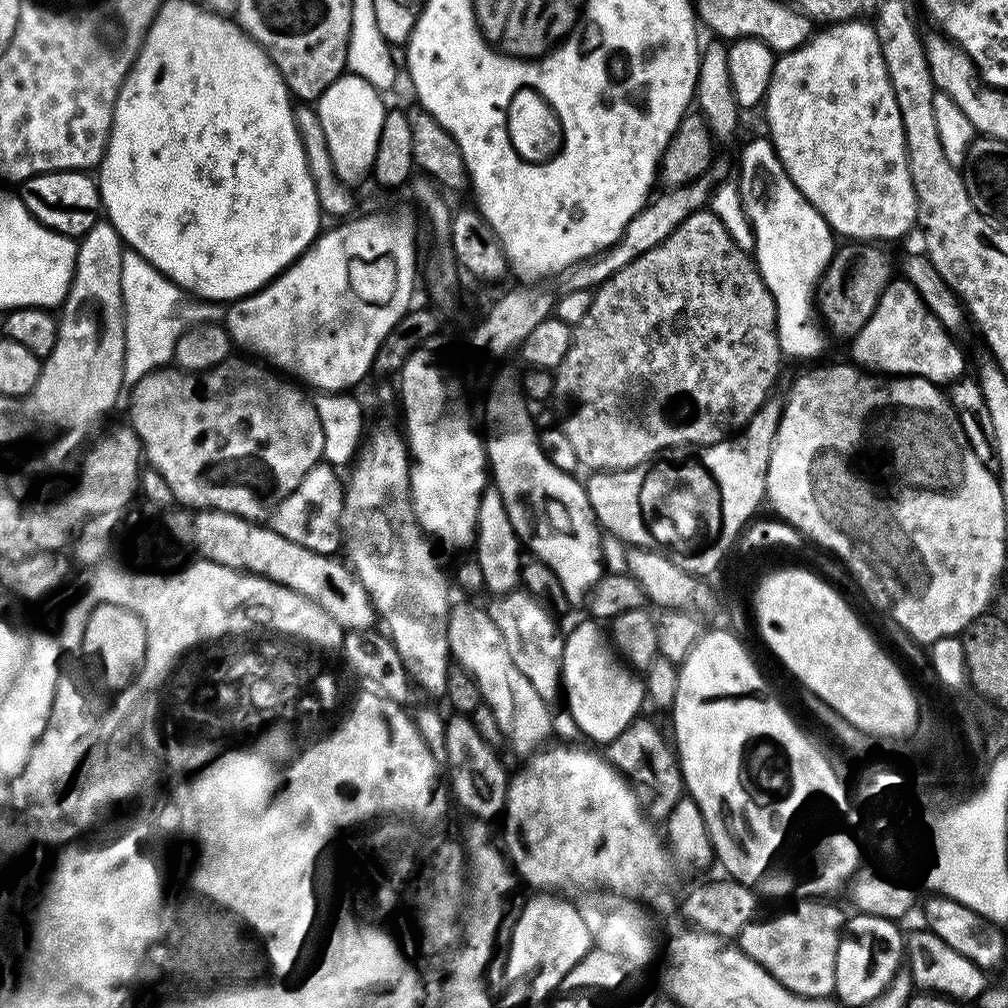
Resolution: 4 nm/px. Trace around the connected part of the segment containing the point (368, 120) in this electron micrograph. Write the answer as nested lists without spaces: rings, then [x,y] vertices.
[[[342,74],[315,101],[314,107],[326,130],[326,146],[330,146],[330,158],[336,173],[342,178],[364,176],[372,172],[376,160],[376,147],[384,125],[385,105],[380,105],[378,93],[370,82],[351,74]]]

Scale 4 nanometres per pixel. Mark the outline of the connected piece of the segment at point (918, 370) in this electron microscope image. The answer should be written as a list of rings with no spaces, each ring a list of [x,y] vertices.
[[[904,278],[888,284],[874,314],[854,338],[857,350],[864,355],[858,360],[861,367],[884,376],[921,376],[941,386],[965,375],[966,360],[955,342]]]

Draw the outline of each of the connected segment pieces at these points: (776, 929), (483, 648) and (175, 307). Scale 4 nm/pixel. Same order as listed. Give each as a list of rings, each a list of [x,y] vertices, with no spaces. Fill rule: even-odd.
[[[800,898],[789,908],[780,908],[769,916],[761,915],[743,928],[738,937],[741,948],[758,966],[762,966],[786,990],[802,998],[829,999],[835,993],[834,966],[838,946],[844,934],[846,912],[828,898]]]
[[[476,604],[451,605],[448,614],[448,650],[451,659],[476,679],[481,697],[492,707],[492,716],[501,734],[510,736],[512,748],[520,758],[526,758],[537,751],[552,732],[549,705],[534,690],[534,686],[526,682],[518,666],[514,666],[498,626],[494,626],[483,607],[479,608]]]
[[[125,251],[122,258],[122,294],[124,295],[124,329],[126,354],[122,382],[131,390],[146,374],[171,365],[174,346],[178,338],[193,324],[220,324],[225,305],[211,300],[201,300],[183,292],[172,280],[159,272],[156,264],[146,262],[138,253]]]

